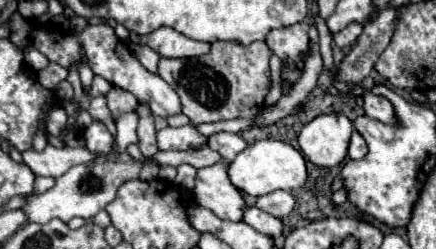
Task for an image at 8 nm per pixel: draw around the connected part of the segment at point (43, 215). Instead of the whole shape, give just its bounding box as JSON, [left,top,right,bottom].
[22,153,146,225]

